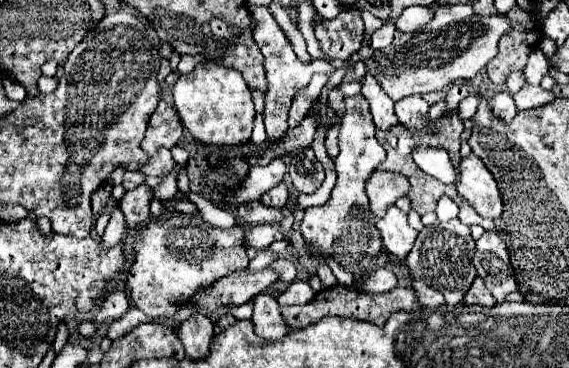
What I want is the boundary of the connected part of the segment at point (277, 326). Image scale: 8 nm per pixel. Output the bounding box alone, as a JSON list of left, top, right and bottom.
[251,293,289,341]

